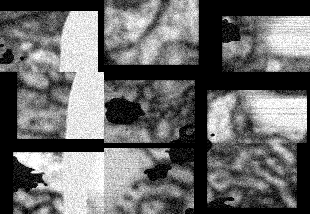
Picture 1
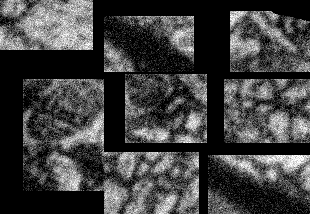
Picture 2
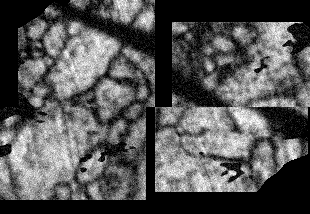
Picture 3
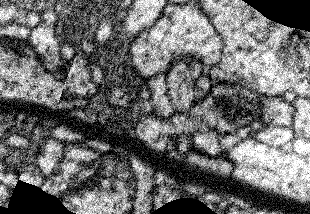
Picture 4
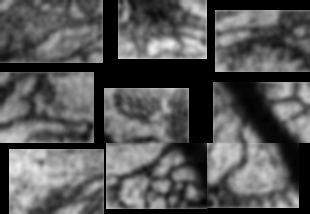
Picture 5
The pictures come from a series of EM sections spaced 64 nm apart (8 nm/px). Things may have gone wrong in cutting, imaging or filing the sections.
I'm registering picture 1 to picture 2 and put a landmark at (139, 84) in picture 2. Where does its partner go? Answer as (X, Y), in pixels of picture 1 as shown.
(216, 154)

